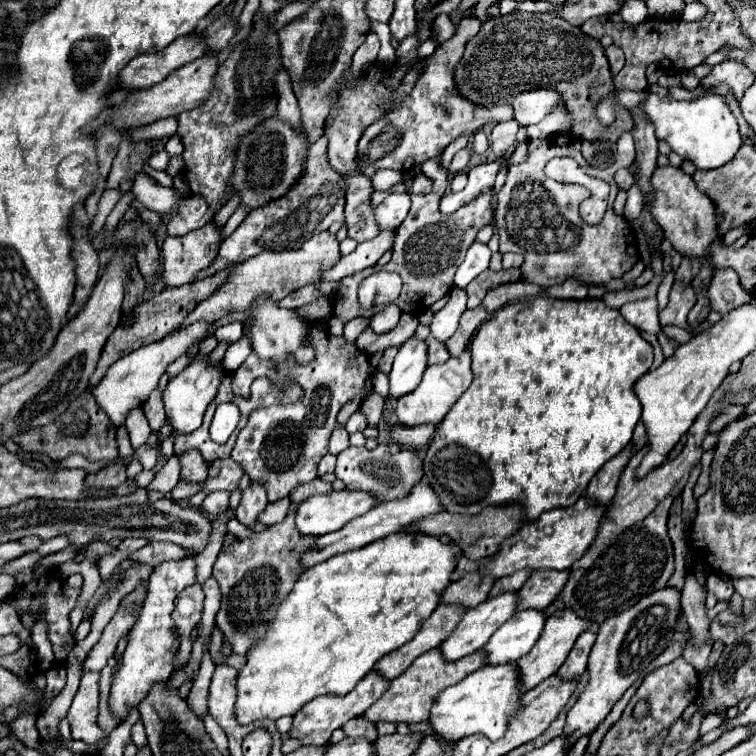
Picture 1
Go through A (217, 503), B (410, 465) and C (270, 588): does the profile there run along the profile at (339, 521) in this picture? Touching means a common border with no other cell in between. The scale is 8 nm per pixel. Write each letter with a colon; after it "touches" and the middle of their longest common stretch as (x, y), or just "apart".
A: apart
B: touches (364, 490)
C: touches (295, 519)

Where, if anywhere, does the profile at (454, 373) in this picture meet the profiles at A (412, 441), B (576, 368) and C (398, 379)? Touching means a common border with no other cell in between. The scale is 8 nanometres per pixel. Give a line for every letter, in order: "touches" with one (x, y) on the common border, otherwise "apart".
A: touches (417, 425)
B: touches (464, 390)
C: touches (414, 388)

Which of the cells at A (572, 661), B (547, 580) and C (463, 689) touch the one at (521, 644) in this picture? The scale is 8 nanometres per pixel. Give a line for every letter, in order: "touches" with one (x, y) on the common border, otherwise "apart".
A: apart
B: touches (530, 607)
C: touches (501, 663)

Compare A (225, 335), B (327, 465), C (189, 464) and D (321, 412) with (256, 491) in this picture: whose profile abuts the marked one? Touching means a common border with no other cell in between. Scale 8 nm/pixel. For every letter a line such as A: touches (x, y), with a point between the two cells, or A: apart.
A: apart
B: apart
C: apart
D: touches (264, 489)

